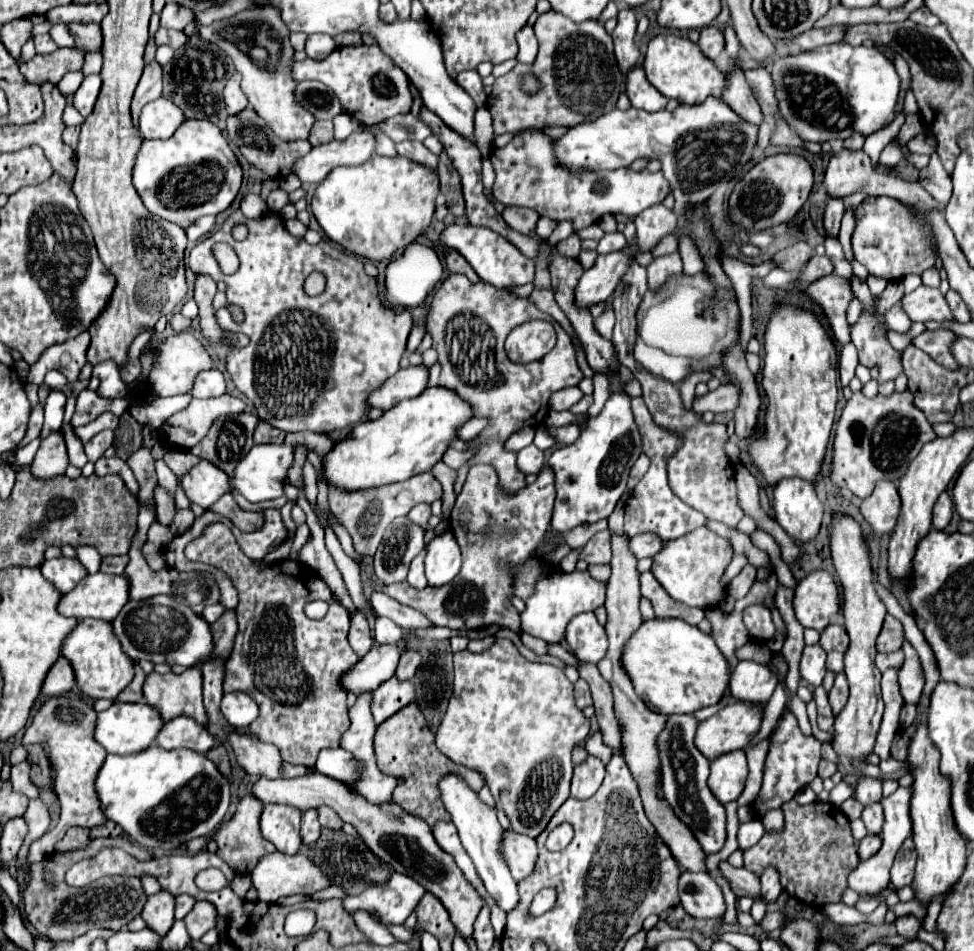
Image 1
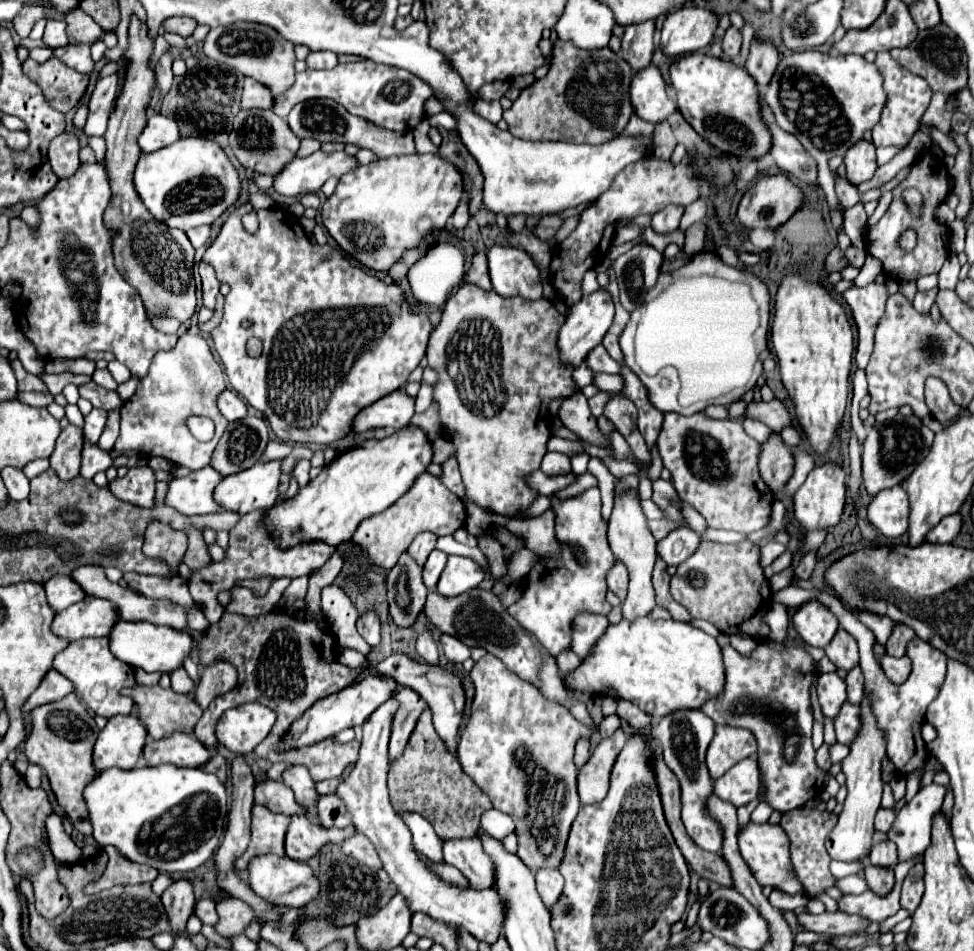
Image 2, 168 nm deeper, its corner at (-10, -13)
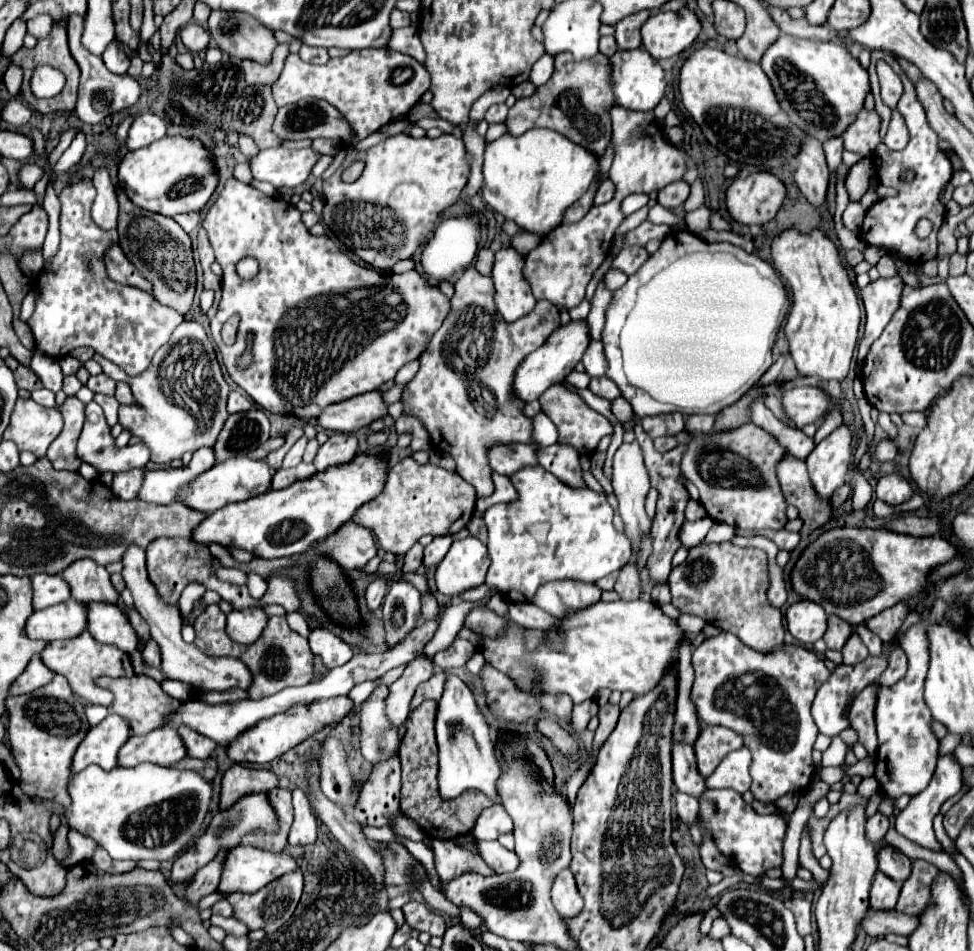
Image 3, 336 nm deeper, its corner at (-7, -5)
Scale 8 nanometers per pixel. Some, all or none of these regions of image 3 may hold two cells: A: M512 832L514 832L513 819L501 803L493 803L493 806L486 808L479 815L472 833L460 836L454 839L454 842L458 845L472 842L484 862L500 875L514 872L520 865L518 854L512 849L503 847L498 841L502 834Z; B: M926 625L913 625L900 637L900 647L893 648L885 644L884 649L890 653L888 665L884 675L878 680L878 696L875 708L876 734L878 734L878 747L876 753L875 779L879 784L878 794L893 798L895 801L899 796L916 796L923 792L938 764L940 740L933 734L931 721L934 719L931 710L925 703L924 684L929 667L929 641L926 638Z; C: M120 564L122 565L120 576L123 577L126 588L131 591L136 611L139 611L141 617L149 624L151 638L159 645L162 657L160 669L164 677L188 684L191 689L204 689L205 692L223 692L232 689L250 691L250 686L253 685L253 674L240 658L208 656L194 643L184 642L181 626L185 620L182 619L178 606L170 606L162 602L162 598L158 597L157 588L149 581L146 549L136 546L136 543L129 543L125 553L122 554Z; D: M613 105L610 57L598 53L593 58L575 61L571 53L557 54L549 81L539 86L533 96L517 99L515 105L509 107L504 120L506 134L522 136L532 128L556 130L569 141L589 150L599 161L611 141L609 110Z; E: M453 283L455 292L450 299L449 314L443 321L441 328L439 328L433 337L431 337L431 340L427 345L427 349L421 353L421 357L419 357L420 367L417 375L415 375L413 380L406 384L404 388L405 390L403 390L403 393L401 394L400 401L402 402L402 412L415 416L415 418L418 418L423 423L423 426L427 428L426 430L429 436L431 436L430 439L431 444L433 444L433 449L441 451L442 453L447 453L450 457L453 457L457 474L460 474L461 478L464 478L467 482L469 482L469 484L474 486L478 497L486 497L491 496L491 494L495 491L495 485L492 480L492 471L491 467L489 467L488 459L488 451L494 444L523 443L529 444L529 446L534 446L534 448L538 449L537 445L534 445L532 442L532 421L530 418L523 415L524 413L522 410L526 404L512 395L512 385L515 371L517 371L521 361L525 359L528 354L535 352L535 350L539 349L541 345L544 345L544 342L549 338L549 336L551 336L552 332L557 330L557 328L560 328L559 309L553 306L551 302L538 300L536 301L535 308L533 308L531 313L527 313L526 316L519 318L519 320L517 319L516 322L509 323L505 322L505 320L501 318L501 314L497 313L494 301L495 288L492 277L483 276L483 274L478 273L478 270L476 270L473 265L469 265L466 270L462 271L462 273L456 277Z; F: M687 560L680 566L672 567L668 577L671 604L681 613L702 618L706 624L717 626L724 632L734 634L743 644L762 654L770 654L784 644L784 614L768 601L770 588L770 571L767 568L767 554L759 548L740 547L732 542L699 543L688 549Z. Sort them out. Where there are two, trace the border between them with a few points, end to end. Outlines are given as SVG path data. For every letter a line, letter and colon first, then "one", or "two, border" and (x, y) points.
A: two, border (471, 835), (482, 840), (497, 840)
B: two, border (900, 646), (907, 659), (907, 669), (904, 675), (893, 685), (878, 685)
C: one
D: one
E: one
F: one

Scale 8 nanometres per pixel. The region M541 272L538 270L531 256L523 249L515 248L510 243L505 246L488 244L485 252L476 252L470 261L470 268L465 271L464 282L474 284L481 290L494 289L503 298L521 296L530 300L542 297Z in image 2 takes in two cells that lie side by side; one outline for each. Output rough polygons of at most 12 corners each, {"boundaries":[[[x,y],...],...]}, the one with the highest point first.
{"boundaries":[[[490,243],[485,256],[501,297],[542,297],[541,272],[523,249]],[[476,252],[464,282],[493,289],[485,252]]]}

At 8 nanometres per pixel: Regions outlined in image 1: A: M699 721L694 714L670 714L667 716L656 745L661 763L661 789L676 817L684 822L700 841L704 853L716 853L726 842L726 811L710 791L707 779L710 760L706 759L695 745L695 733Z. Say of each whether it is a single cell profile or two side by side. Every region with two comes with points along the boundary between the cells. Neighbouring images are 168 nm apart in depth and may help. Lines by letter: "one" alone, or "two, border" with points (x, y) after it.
A: one

